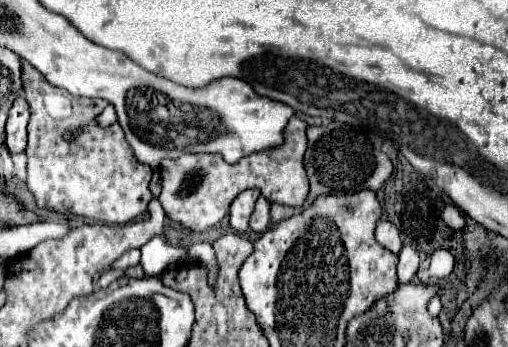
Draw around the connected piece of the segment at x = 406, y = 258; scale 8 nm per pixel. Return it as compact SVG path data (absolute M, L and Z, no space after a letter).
M405 245L398 255L397 276L399 283L409 283L419 267L419 253L413 245Z

